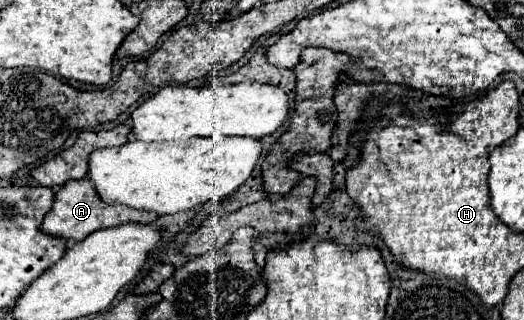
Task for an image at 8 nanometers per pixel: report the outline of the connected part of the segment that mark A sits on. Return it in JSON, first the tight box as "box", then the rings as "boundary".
{"box":[40,179,158,241],"boundary":[[[80,179],[80,181],[70,181],[62,189],[56,191],[54,205],[46,213],[40,229],[42,229],[42,233],[62,237],[66,241],[70,241],[70,239],[82,241],[86,235],[90,235],[98,229],[108,229],[108,227],[116,227],[116,225],[124,225],[124,223],[154,223],[156,217],[158,217],[156,213],[134,211],[126,205],[106,205],[98,197],[94,185],[88,179]]]}

